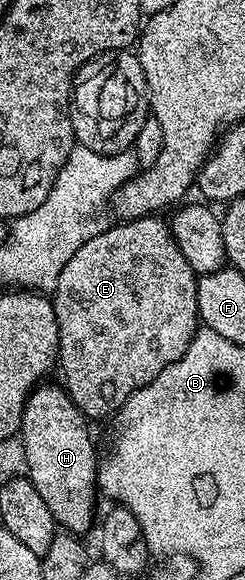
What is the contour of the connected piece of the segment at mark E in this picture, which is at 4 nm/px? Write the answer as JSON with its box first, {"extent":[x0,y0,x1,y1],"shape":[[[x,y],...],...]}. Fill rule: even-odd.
{"extent":[53,215,200,420],"shape":[[[146,215],[144,219],[116,222],[116,227],[100,230],[99,234],[92,239],[82,240],[79,248],[71,251],[69,261],[65,261],[65,269],[61,269],[61,277],[57,277],[57,285],[53,292],[53,302],[57,313],[57,325],[59,326],[59,358],[58,370],[63,370],[62,386],[65,388],[71,400],[77,405],[81,414],[86,415],[88,420],[103,419],[114,416],[125,400],[137,389],[149,385],[165,365],[177,361],[189,349],[196,331],[200,330],[199,310],[197,309],[197,285],[199,280],[193,269],[189,269],[189,261],[181,257],[181,249],[177,249],[177,241],[171,236],[171,228],[162,218],[155,215]]]}

